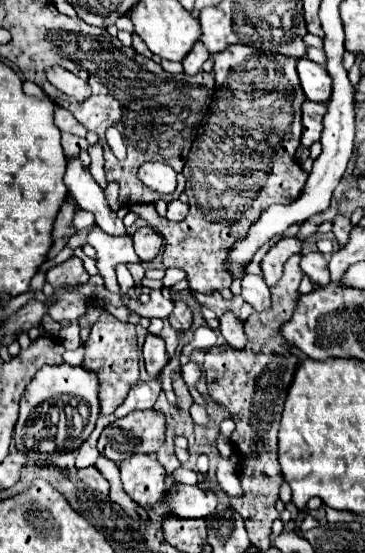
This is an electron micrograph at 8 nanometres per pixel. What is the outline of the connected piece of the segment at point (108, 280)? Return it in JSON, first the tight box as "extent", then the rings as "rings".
{"extent":[87,227,139,293],"rings":[[[93,227],[87,235],[87,243],[89,245],[97,245],[97,269],[99,275],[105,279],[105,287],[113,293],[119,291],[117,279],[115,279],[115,267],[121,263],[129,263],[129,261],[139,261],[139,257],[135,257],[133,251],[132,236],[127,234],[121,237],[109,237],[107,233],[103,233],[99,227]]]}

